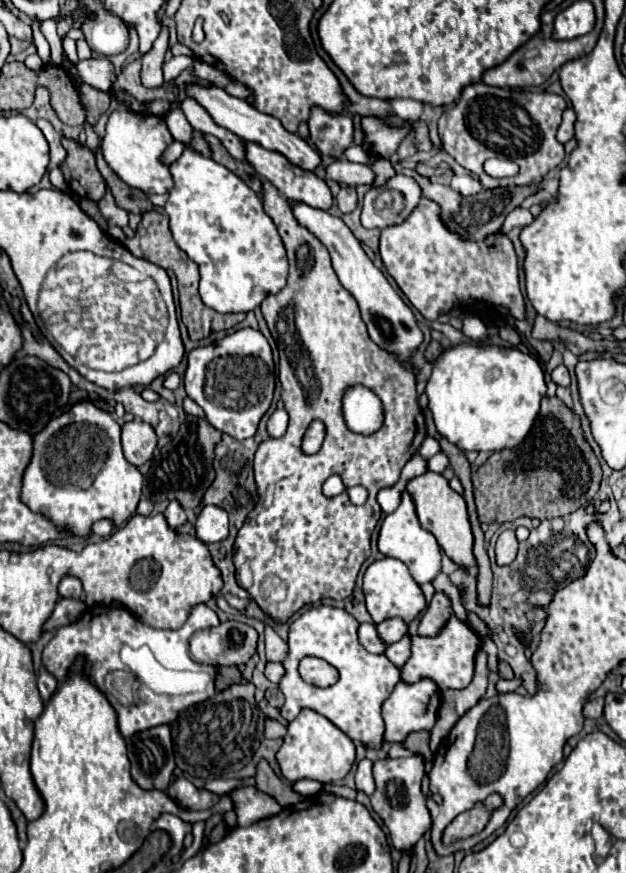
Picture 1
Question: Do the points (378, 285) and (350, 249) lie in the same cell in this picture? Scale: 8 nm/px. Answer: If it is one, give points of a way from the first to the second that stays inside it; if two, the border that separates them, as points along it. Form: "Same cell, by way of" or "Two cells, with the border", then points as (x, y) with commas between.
Same cell, by way of (367, 265)

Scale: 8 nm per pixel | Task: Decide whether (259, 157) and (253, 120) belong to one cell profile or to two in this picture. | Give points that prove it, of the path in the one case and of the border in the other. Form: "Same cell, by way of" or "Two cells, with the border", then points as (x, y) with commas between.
Two cells, with the border (245, 142), (259, 144), (262, 148), (266, 148), (266, 150), (279, 152), (292, 164), (310, 172), (314, 171)

